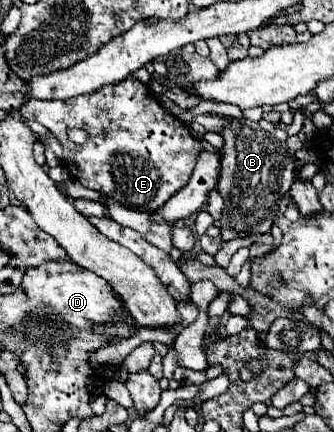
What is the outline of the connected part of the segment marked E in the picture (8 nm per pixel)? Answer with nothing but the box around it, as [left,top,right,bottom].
[21,77,203,211]

